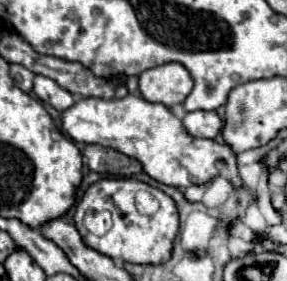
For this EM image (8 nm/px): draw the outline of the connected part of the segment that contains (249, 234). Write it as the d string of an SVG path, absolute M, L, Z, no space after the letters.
M235 221L235 223L231 225L229 233L231 233L233 237L241 237L241 239L243 239L243 241L247 241L247 243L251 243L251 241L253 241L253 237L255 237L255 233L253 233L245 223L241 223L241 221Z

